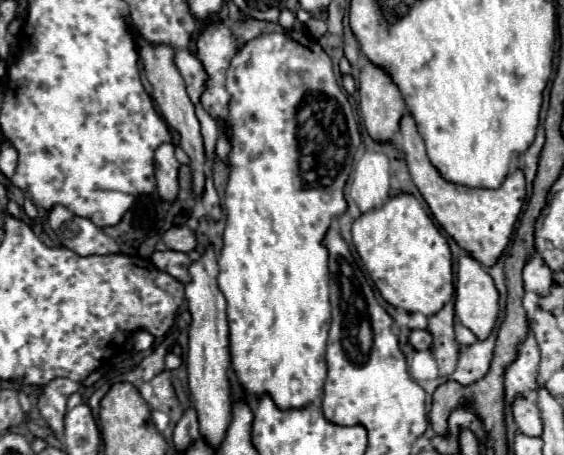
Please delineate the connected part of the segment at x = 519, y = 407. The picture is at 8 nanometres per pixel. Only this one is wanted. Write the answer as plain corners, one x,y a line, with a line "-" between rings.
520,397
514,401
514,419
522,433
528,437
540,437
542,435
542,419
540,409
536,407
532,397

